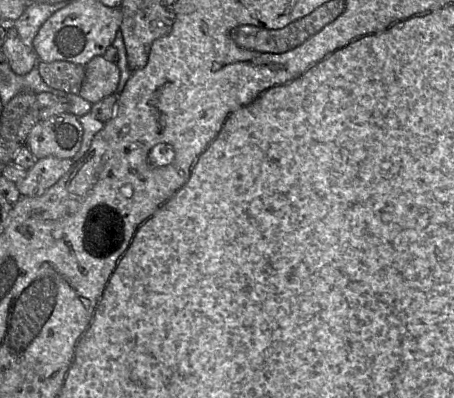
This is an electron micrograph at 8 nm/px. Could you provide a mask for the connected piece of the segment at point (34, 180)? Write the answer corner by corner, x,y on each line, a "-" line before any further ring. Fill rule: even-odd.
46,157
27,171
23,180
15,182
21,196
38,197
53,186
73,165
72,159

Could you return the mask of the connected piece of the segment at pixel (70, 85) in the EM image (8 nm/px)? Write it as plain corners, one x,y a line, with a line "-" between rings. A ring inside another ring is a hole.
40,61
38,70
49,87
66,94
78,94
85,78
85,66
68,61

